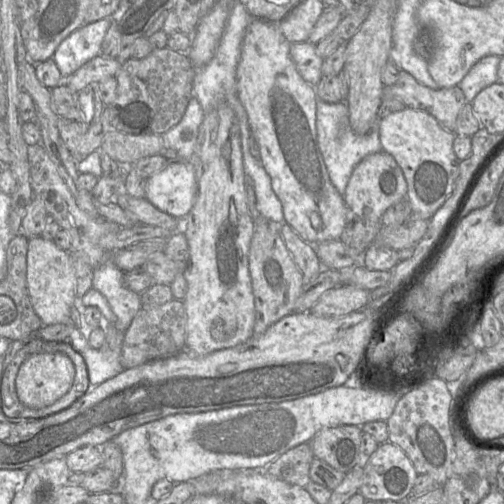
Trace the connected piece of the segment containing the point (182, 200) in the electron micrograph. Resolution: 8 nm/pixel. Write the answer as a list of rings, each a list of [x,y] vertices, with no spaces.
[[[190,161],[171,162],[147,181],[145,198],[159,210],[184,218],[197,194],[194,167]]]

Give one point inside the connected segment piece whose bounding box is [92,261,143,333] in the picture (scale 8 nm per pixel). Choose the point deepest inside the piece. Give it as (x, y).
(107, 278)

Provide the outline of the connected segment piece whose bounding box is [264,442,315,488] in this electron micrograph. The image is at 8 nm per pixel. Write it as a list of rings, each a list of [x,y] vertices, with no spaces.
[[[302,443],[280,455],[264,471],[271,477],[304,488],[311,481],[309,470],[314,458],[310,443]]]

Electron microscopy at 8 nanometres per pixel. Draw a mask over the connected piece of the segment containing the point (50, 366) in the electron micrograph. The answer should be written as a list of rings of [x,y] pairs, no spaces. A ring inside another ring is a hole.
[[[40,353],[19,368],[15,387],[22,404],[41,409],[52,405],[71,388],[75,377],[72,361],[63,353]]]

